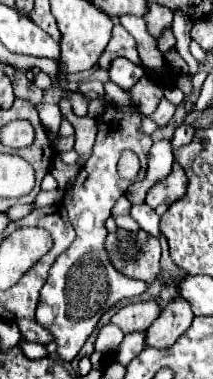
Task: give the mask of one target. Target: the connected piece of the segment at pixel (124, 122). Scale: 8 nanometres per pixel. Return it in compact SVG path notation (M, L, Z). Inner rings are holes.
M108 105L106 111L96 119L98 121L98 137L92 149L90 159L80 167L80 173L76 181L86 181L82 185L72 185L66 189L64 207L68 211L70 223L76 231L76 239L52 265L46 285L40 291L40 301L36 309L36 323L48 329L54 337L54 343L58 347L60 361L68 363L72 361L84 341L94 331L98 319L102 313L106 313L114 303L120 299L132 299L142 295L148 289L148 283L128 279L120 275L108 261L108 255L102 251L102 243L106 237L104 221L110 217L110 209L114 207L116 199L126 193L126 189L132 185L132 181L120 179L116 173L118 157L124 149L134 151L140 157L140 173L136 179L144 179L148 151L150 151L150 137L142 135L138 131L140 127L140 115L130 115L126 109Z

